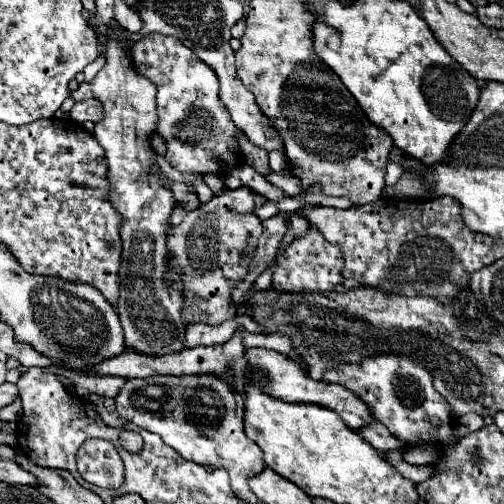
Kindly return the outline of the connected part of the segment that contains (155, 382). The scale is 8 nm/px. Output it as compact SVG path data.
M170 375L128 379L116 397L116 411L120 417L128 419L130 423L160 435L162 441L172 449L176 449L182 459L194 461L202 467L226 469L236 497L244 501L254 499L254 493L250 491L248 481L260 475L262 469L266 469L266 463L264 463L262 449L254 441L250 441L244 433L244 399L242 395L234 393L234 389L226 385L226 381L218 381L218 377L170 377Z

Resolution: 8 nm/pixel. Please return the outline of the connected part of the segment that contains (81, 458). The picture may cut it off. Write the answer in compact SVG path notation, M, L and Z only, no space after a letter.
M90 439L78 451L78 471L80 475L102 489L114 489L122 485L124 479L124 465L118 457L114 445L104 439Z

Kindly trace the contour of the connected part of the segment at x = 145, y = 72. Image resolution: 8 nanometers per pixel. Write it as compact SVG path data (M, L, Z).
M160 33L144 35L140 41L136 41L130 47L130 65L134 65L134 73L140 73L142 77L150 79L158 93L156 93L156 105L158 105L158 125L156 131L166 143L166 159L172 163L174 169L188 175L210 175L220 171L230 171L238 165L240 159L240 135L238 127L232 121L228 109L222 105L218 97L218 77L210 65L202 63L192 49L188 49L178 37L168 37Z

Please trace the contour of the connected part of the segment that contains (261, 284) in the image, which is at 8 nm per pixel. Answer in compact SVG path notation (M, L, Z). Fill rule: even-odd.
M275 264L269 265L266 270L256 279L254 283L256 289L264 290L270 287L274 269Z

